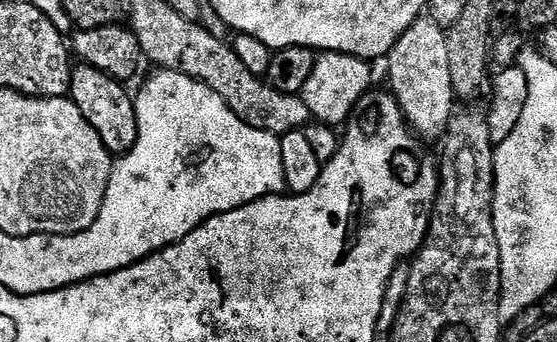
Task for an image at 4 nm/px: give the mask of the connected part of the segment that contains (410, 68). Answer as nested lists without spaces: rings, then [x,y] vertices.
[[[423,17],[417,19],[396,41],[391,49],[389,90],[394,100],[406,114],[415,135],[423,140],[441,140],[446,134],[446,126],[456,110],[456,100],[452,89],[452,73],[448,69],[448,41],[446,31],[435,19]]]

